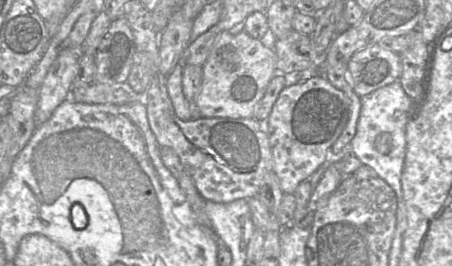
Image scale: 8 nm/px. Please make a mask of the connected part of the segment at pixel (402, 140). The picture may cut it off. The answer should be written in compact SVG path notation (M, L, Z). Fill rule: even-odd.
M399 82L360 98L360 115L350 148L361 163L372 168L394 190L397 208L405 207L402 174L407 152L406 132L416 103L404 92Z

